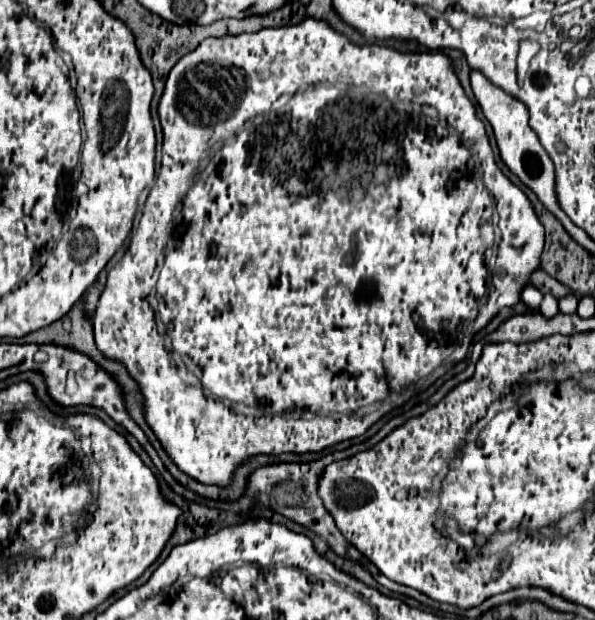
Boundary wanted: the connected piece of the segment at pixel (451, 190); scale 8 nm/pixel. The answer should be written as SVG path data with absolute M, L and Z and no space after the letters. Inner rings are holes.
M306 18L304 22L294 26L264 28L254 34L238 34L238 36L226 34L224 38L206 38L204 42L200 42L200 46L194 52L180 58L180 62L170 70L162 98L158 102L158 116L160 116L160 124L164 132L160 174L156 176L154 186L148 194L138 230L132 234L130 248L122 258L122 264L132 264L134 270L130 270L130 276L122 276L118 270L120 266L114 266L108 272L108 282L106 282L106 288L102 290L92 324L94 324L94 340L98 350L106 358L122 362L128 374L138 382L138 388L142 394L144 420L156 434L166 454L184 474L194 476L194 480L202 484L228 488L232 484L234 470L256 454L280 456L288 452L292 454L322 452L330 446L362 436L372 424L380 420L380 412L364 416L364 420L350 416L352 412L356 414L360 408L368 408L376 402L384 402L392 392L398 392L401 407L420 390L426 390L426 387L419 386L420 380L431 374L427 379L431 385L446 374L447 370L455 364L455 359L456 364L463 360L468 354L468 347L474 335L482 328L486 328L488 322L502 308L514 308L520 302L522 290L530 284L532 272L540 270L540 252L544 250L544 226L540 224L526 194L518 186L514 186L496 166L494 152L486 136L484 124L482 120L478 120L472 102L464 94L464 88L460 86L460 80L454 74L450 58L442 52L400 52L388 46L378 46L378 44L358 46L350 42L344 34L328 26L328 22L316 20L316 18ZM404 132L420 132L420 136L404 136ZM212 146L218 146L218 150L208 158L206 166L202 168L202 160L208 156L208 150ZM494 210L498 210L502 220L498 222L498 228L502 232L502 242L498 246L494 268L490 270L490 276L488 276L488 266L490 266L488 262L492 258L490 248L494 242L494 224L492 224ZM162 254L164 254L164 262L160 270L156 264ZM155 288L158 314L164 324L164 332L170 338L172 352L180 354L188 370L196 376L202 376L202 386L206 386L206 392L210 394L216 392L212 396L220 396L220 400L190 398L190 388L180 380L178 372L172 368L170 354L164 346L164 340L160 340L160 334L156 332L154 310L146 300ZM466 320L472 320L472 322L465 325L464 335L468 336L464 336L460 343L460 336L462 336L460 326ZM226 402L232 402L232 404L240 402L252 408L260 406L264 416L254 418L254 416L232 412L226 406ZM306 412L324 414L324 416L314 416L312 420L300 418ZM326 414L340 414L340 420L334 420Z

